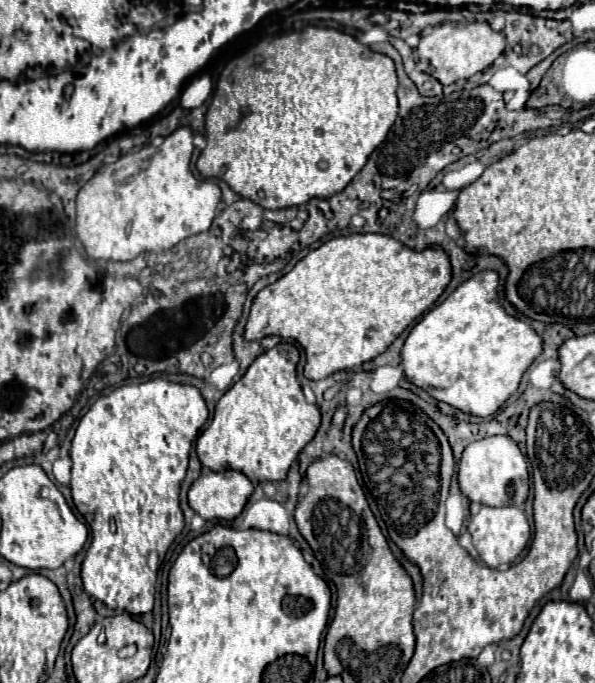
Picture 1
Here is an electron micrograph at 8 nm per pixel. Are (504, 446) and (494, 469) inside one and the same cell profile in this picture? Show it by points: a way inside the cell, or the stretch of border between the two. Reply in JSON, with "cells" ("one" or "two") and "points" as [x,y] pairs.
{"cells":"one","points":[[505,462]]}

